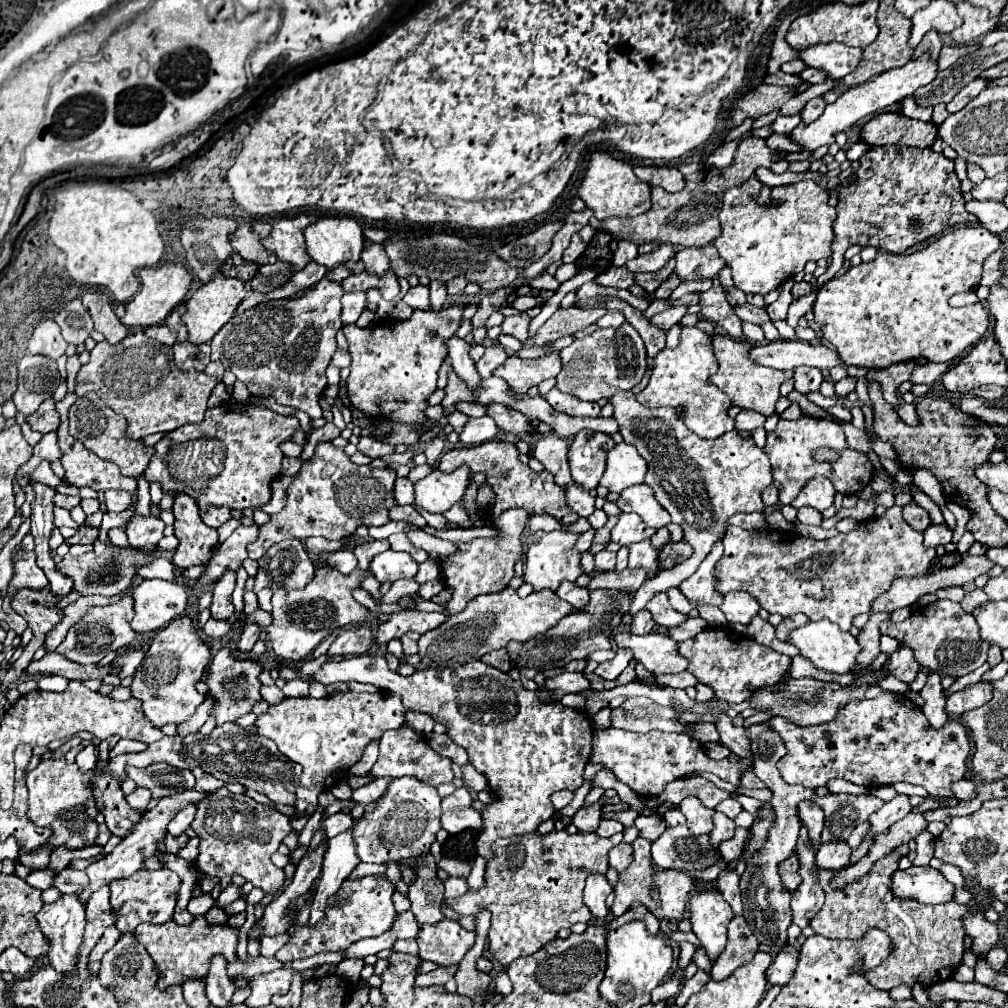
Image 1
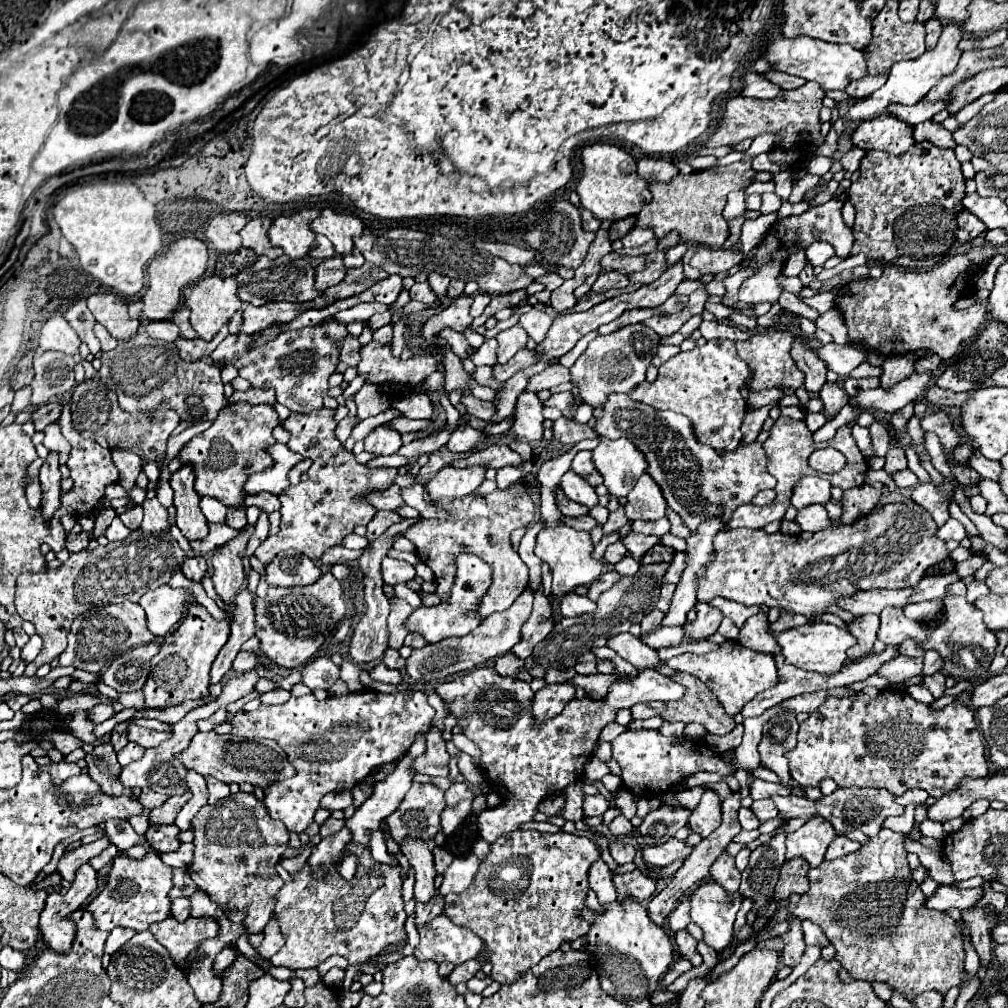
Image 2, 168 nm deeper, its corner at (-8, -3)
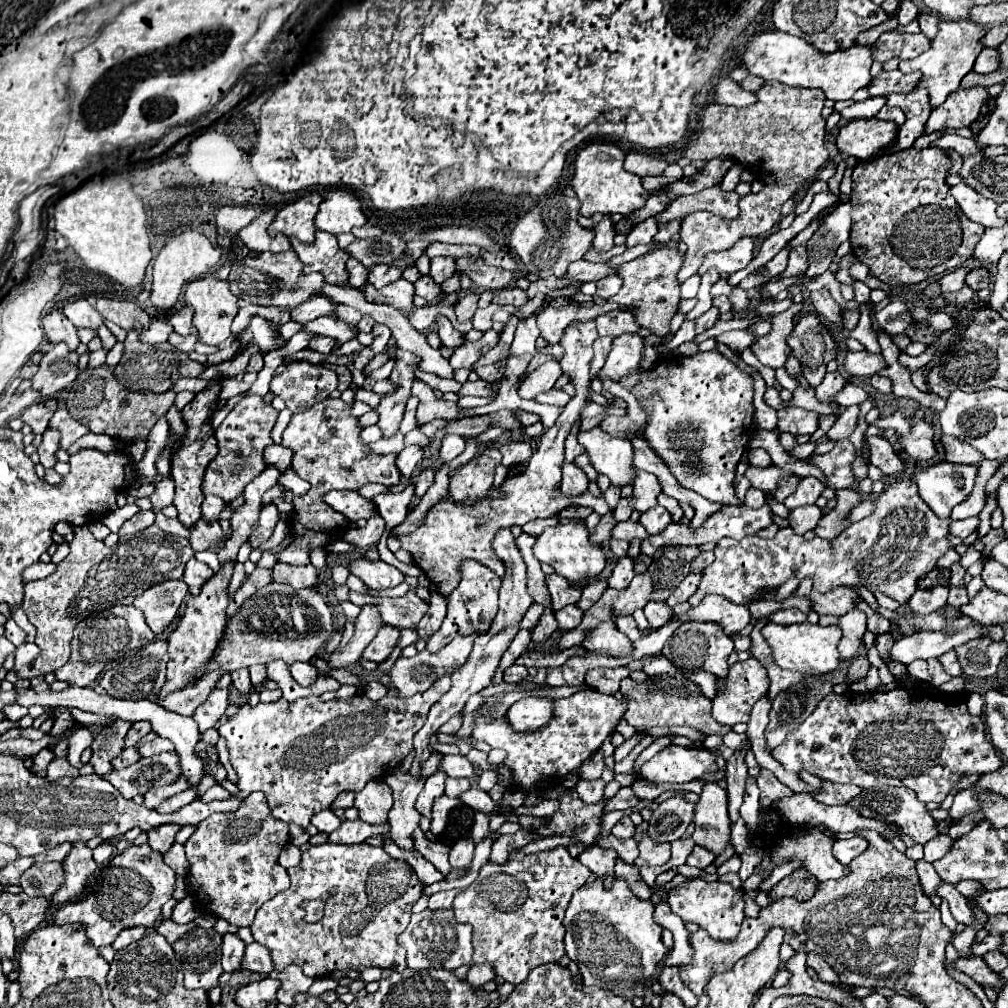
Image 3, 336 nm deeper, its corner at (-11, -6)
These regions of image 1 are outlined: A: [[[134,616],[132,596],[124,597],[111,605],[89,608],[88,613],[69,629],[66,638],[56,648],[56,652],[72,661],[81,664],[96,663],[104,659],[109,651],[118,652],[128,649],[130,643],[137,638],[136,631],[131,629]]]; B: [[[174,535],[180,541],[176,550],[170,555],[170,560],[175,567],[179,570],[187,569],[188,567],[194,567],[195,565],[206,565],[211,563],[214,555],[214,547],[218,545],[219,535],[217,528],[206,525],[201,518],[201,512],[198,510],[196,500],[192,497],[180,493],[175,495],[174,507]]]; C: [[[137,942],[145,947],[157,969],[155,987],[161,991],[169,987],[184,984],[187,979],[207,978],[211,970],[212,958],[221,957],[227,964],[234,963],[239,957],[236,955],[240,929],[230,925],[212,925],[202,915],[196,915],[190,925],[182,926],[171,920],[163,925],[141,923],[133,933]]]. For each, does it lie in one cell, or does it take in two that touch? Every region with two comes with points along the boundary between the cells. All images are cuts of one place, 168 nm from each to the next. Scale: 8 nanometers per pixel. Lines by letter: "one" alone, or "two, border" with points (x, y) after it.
A: one
B: one
C: one

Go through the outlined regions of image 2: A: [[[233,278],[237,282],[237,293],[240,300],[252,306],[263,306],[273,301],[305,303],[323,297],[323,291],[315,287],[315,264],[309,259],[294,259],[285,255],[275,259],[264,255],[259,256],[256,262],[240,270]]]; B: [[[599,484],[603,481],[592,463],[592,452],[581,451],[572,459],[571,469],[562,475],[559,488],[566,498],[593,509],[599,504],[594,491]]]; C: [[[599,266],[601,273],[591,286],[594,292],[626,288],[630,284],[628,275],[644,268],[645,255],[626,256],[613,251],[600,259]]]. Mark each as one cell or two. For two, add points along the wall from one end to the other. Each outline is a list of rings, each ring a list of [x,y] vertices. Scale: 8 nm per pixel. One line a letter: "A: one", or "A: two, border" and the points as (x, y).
A: one
B: two, border (571, 470), (575, 471), (593, 487)
C: two, border (601, 272), (615, 270), (627, 275)

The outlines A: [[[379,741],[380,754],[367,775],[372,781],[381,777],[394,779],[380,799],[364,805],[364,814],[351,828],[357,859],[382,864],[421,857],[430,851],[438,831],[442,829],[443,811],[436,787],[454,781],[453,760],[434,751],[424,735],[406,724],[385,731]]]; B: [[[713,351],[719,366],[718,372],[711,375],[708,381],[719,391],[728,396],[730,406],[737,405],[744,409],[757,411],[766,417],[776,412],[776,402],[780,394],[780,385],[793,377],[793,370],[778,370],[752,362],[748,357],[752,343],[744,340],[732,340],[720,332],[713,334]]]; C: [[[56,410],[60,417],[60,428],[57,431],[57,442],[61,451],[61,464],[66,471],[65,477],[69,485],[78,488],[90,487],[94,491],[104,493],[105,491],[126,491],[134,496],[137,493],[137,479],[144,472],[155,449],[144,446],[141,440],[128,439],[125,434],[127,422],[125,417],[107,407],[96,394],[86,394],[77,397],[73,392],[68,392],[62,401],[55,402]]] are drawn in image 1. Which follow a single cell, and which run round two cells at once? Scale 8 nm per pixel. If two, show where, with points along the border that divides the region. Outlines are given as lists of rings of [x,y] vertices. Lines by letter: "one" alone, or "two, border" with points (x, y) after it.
A: two, border (394, 778), (411, 775), (435, 788)
B: one
C: two, border (77, 397), (68, 410), (68, 431), (101, 458), (113, 462), (122, 474), (136, 479)

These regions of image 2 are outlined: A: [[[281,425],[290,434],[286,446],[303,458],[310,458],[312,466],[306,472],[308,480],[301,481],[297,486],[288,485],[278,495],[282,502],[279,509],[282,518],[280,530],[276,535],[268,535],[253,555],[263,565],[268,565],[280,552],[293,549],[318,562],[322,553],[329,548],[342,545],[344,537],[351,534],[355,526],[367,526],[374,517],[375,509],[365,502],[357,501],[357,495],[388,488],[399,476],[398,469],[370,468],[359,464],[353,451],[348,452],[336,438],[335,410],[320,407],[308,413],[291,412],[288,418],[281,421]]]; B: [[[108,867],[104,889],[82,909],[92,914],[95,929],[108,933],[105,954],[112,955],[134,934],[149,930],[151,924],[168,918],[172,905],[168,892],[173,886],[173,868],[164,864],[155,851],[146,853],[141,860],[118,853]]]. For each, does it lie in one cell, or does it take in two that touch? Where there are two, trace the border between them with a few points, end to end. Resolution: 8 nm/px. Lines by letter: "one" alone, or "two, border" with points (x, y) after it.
A: one
B: two, border (137, 932), (128, 927), (116, 926), (109, 933)

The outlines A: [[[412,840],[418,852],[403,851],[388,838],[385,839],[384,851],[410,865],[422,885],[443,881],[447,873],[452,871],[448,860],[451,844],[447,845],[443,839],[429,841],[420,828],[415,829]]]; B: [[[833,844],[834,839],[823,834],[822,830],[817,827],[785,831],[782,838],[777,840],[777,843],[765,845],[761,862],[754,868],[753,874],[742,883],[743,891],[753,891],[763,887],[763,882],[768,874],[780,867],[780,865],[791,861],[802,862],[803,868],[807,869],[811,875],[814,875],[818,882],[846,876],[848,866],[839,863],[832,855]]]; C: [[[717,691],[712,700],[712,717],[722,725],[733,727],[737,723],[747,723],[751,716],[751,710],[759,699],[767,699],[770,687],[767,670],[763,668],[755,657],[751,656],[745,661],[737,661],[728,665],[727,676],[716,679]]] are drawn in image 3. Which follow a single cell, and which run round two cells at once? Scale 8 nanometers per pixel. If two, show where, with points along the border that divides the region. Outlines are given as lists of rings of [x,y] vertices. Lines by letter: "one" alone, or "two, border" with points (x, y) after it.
A: two, border (417, 853), (424, 856), (444, 876)
B: one
C: one

